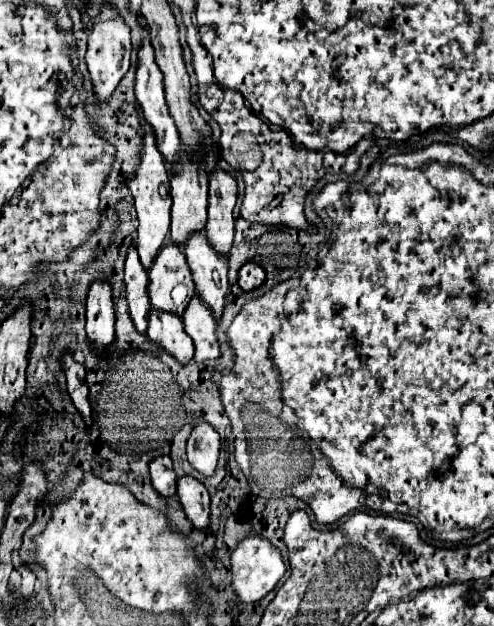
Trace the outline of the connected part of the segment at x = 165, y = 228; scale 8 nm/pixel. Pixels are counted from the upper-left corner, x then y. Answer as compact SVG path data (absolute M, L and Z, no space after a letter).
M143 124L145 128L145 140L143 140L143 156L141 164L137 168L137 176L127 182L133 198L135 198L135 210L137 210L137 254L145 270L151 268L155 256L165 246L169 236L169 172L165 168L165 160L161 160L161 154L155 146L155 136L149 128L149 124Z

